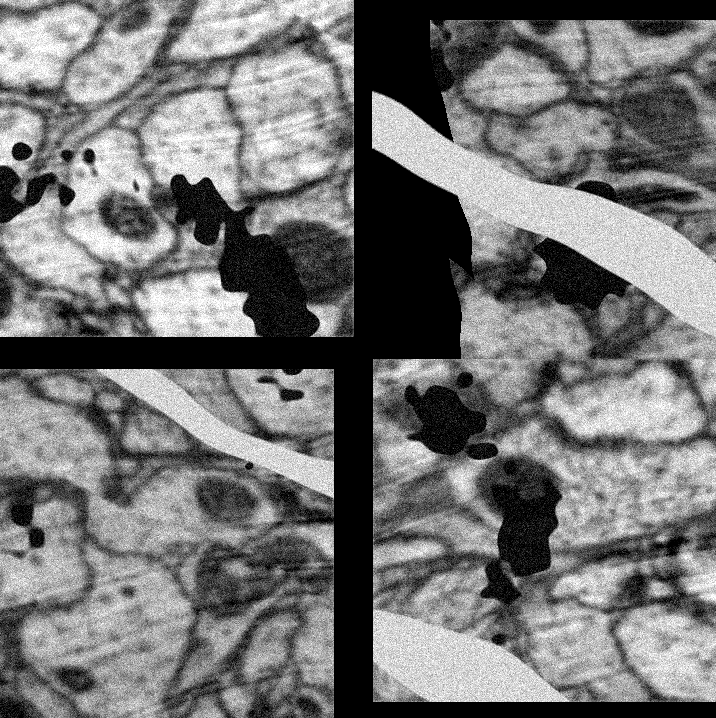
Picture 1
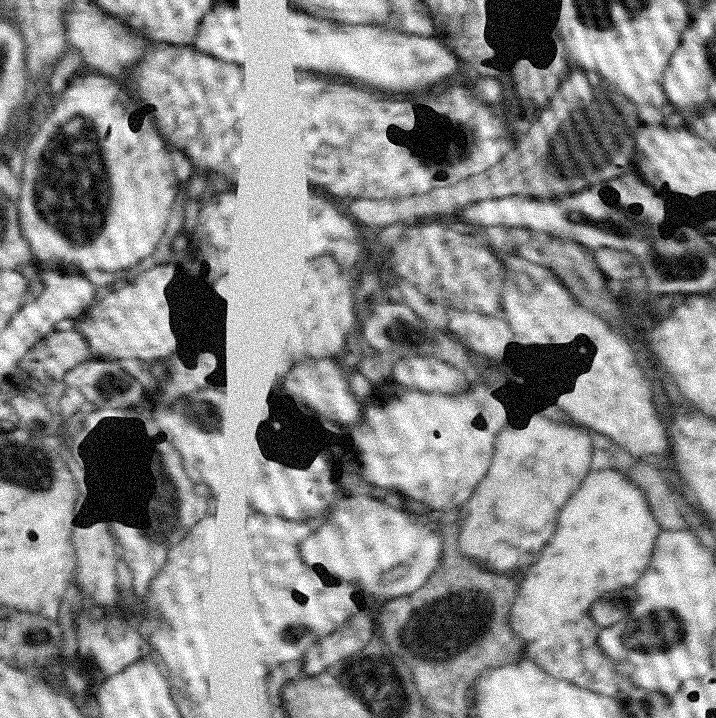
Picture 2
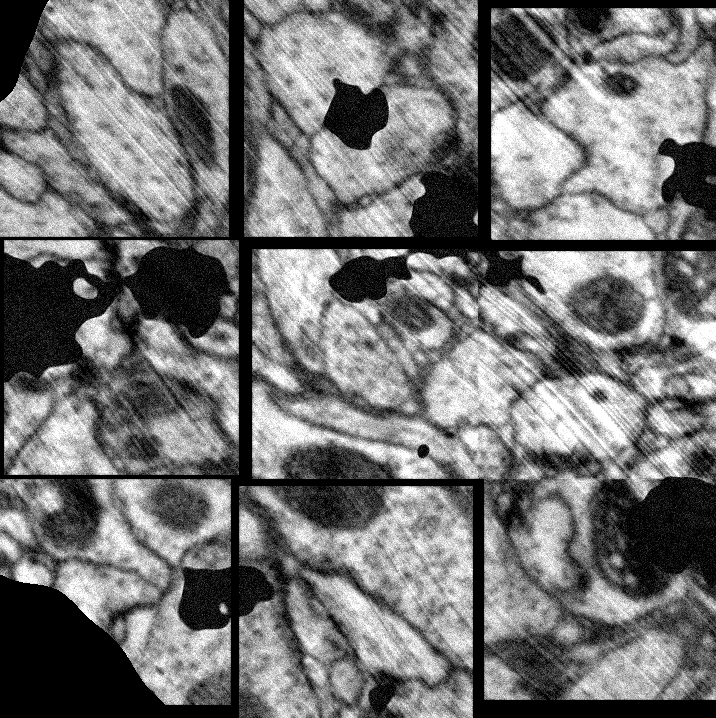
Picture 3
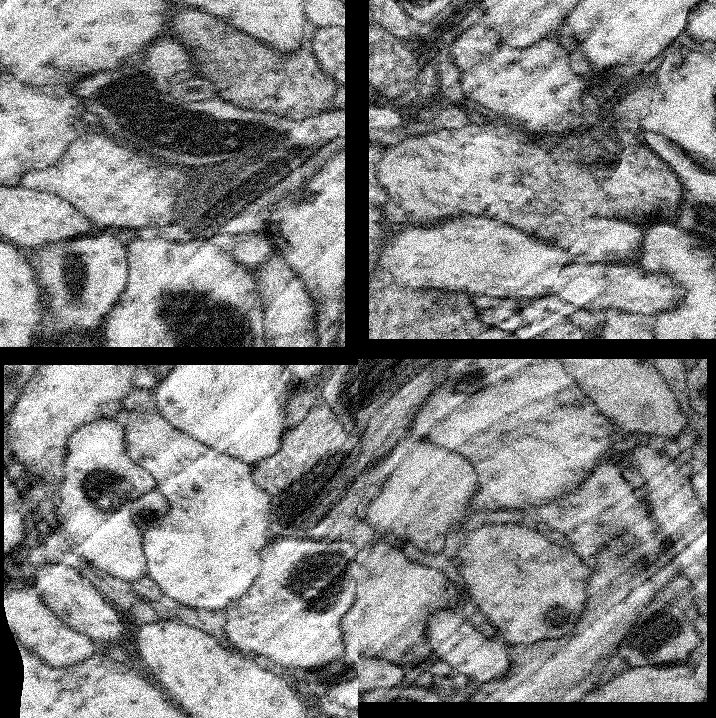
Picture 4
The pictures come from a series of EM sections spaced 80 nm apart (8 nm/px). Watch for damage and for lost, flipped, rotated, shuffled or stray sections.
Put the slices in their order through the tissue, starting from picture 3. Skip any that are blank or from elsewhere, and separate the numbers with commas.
3, 1, 2, 4

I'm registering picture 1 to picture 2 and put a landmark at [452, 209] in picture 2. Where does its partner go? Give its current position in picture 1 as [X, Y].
[476, 547]

